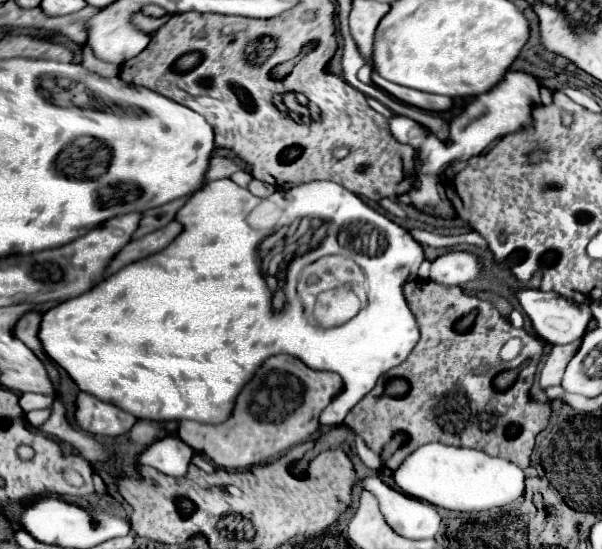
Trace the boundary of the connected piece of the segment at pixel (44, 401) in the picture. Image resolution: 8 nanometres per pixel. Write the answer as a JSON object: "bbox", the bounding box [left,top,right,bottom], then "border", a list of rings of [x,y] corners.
{"bbox":[19,393,52,412],"border":[[[24,393],[19,397],[20,406],[25,412],[46,409],[52,406],[52,396],[45,396],[36,393]]]}

